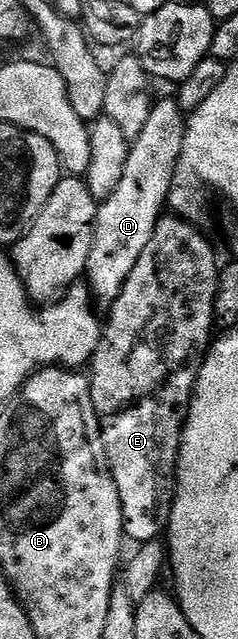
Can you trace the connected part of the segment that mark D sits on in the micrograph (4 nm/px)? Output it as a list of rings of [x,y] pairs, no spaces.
[[[172,97],[162,102],[161,99],[154,101],[151,117],[147,119],[143,132],[130,145],[123,180],[119,180],[115,192],[111,192],[111,196],[97,207],[91,256],[87,256],[84,277],[98,307],[108,308],[119,300],[119,292],[123,284],[127,284],[131,268],[135,268],[139,256],[143,256],[143,248],[147,248],[151,232],[155,232],[155,224],[166,213],[175,168],[183,152],[186,121],[186,111]]]

